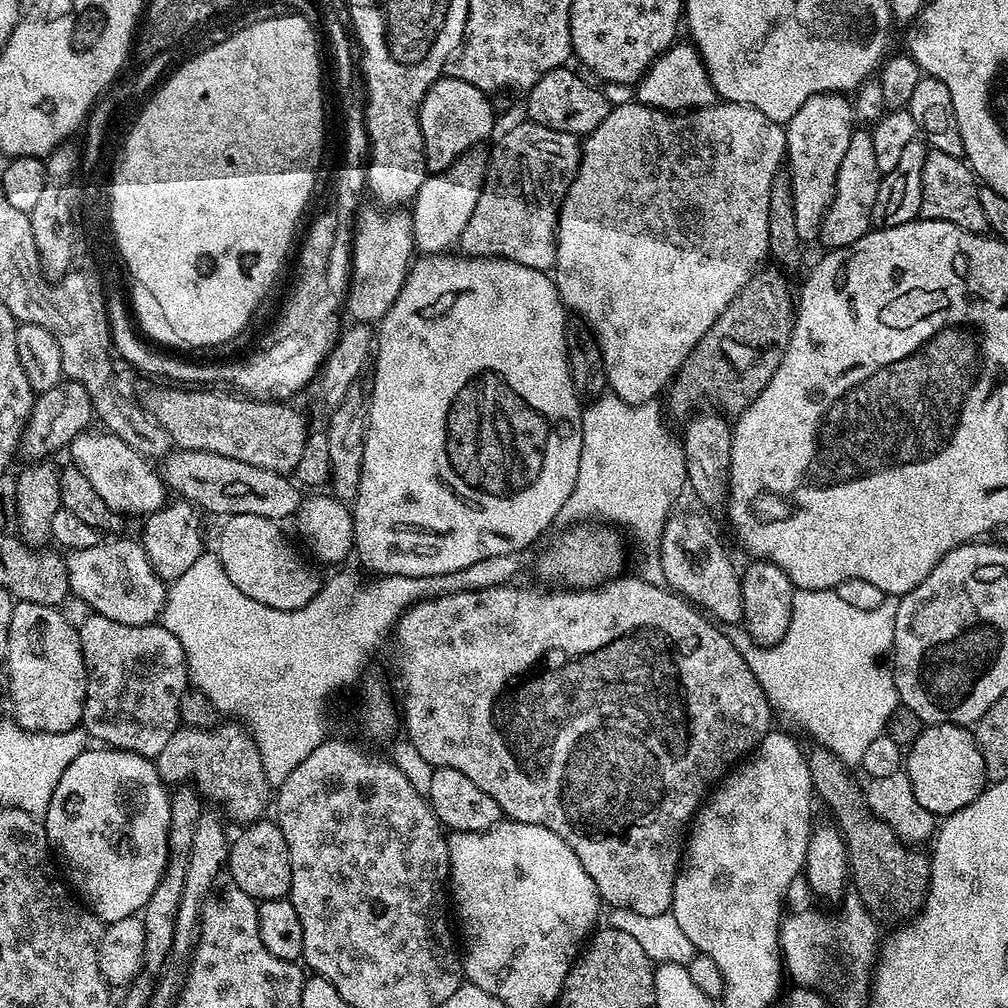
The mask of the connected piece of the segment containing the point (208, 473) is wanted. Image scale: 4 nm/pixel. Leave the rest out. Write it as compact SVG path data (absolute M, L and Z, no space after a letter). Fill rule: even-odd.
M185 448L169 451L161 464L164 465L159 465L158 471L164 477L164 487L169 493L176 495L177 492L181 501L195 506L201 513L213 512L219 518L256 514L275 522L283 522L287 516L288 519L295 517L300 508L301 489L283 472L250 466L250 462L222 458L222 454L210 454L206 450Z

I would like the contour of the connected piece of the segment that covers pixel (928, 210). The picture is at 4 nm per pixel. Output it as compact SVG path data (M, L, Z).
M942 150L929 151L926 166L922 170L922 206L919 219L954 222L967 232L988 232L986 214L980 201L981 185L978 177L961 157L942 154Z

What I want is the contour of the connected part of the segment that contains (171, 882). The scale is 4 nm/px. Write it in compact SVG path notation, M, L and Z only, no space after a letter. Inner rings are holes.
M189 783L180 784L171 789L168 801L170 802L170 830L168 832L168 865L150 896L150 902L142 910L144 929L146 930L145 961L149 965L160 964L164 959L172 956L174 942L174 926L178 922L178 910L182 902L182 890L186 886L186 872L188 857L194 842L194 830L198 826L198 818L206 811L205 801L197 788Z

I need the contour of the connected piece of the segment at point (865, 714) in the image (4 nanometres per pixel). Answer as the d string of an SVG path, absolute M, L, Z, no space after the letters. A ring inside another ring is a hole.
M797 589L792 595L790 627L777 644L756 644L743 626L729 627L727 634L730 642L734 642L734 650L742 654L754 678L758 678L773 709L779 715L781 712L802 731L808 732L819 747L832 752L846 766L858 766L871 742L885 733L890 714L900 704L887 662L892 650L894 617L899 601L899 596L885 596L877 609L859 610L839 598L835 589Z

